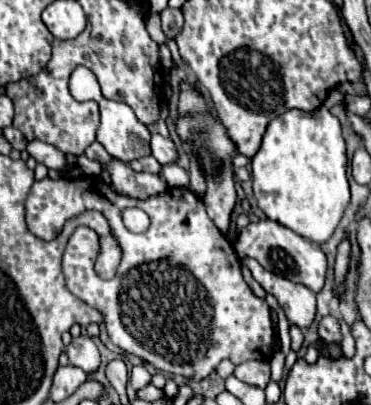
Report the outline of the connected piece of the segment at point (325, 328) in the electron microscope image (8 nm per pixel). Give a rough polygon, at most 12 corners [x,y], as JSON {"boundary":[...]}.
{"boundary":[[322,318],[318,334],[326,344],[340,344],[340,322]]}

